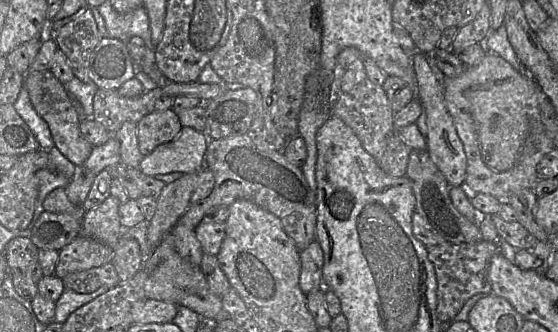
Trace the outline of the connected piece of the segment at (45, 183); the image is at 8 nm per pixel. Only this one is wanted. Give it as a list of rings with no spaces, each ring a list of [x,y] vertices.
[[[56,146],[48,150],[48,153],[51,158],[51,168],[39,170],[36,173],[38,197],[35,203],[31,229],[39,215],[44,211],[42,204],[46,196],[56,188],[66,189],[79,168],[70,162]]]

